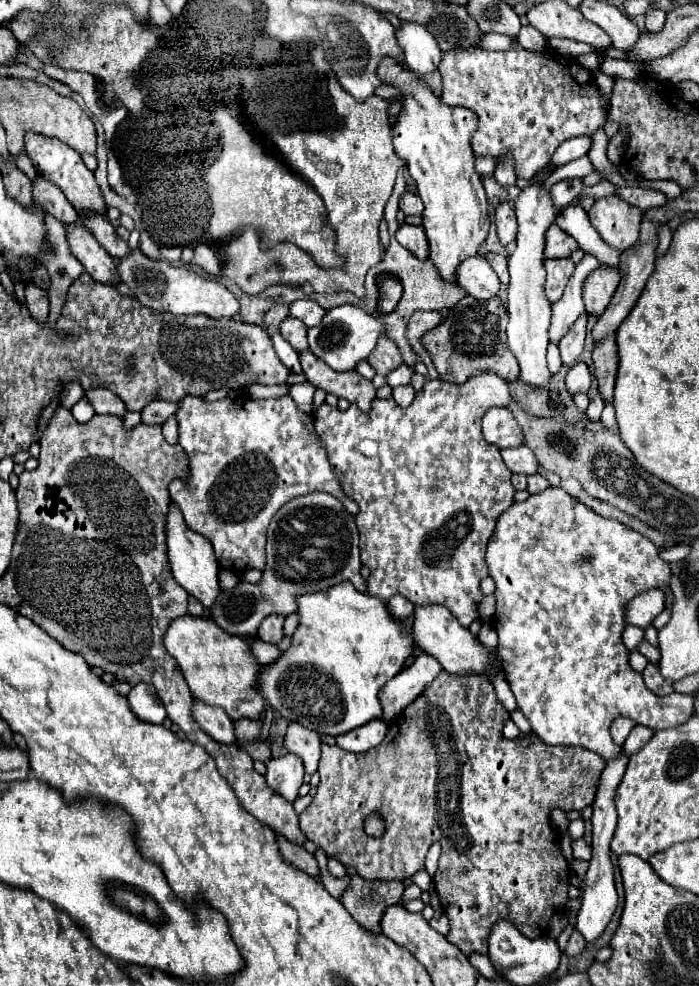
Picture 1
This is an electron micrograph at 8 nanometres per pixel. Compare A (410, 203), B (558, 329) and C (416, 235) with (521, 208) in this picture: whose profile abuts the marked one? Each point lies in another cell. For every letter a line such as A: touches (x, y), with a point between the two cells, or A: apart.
A: apart
B: touches (550, 322)
C: apart

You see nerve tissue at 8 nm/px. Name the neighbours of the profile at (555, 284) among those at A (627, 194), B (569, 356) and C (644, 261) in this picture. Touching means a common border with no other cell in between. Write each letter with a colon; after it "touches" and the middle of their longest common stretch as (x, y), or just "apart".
A: apart
B: apart
C: apart

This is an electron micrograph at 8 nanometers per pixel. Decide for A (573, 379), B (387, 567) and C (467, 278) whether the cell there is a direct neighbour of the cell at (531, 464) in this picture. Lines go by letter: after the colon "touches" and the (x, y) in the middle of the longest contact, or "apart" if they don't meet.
A: apart
B: touches (505, 463)
C: apart

